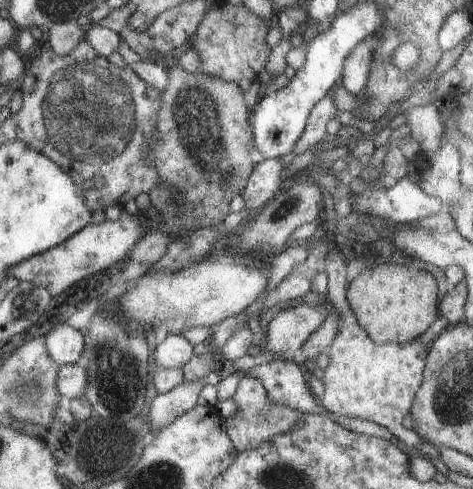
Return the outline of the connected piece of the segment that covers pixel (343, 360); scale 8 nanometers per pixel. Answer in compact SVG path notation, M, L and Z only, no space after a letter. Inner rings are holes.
M357 323L349 324L337 331L333 340L326 346L327 366L323 368L323 394L319 396L319 404L325 412L331 412L333 416L345 416L345 418L358 418L374 422L389 432L401 442L409 445L409 448L422 442L412 429L401 426L403 416L409 412L409 406L413 402L413 396L421 384L423 366L425 364L426 345L417 339L411 342L375 344L366 334L365 330Z

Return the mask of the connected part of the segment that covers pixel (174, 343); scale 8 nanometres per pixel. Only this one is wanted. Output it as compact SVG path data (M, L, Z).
M167 335L153 350L158 368L174 369L183 366L193 354L193 346L181 335Z

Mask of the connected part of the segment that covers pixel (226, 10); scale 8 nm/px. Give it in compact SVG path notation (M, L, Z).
M219 2L215 8L205 13L184 48L195 48L199 56L199 66L197 66L199 74L233 82L243 93L249 90L251 82L256 79L259 70L265 66L265 58L270 51L265 38L272 24L273 21L265 22L257 18L244 5Z

